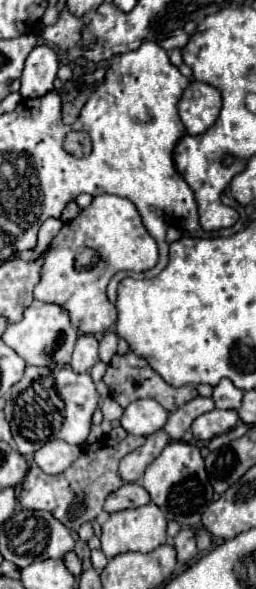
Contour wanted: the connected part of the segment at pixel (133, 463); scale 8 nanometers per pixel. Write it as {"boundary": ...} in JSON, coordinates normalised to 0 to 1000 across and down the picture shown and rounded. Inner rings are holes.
{"boundary":[[[621,728],[605,732],[598,739],[574,742],[574,749],[535,759],[527,766],[496,769],[480,779],[473,779],[473,789],[465,789],[465,806],[488,820],[520,820],[520,817],[543,817],[559,806],[566,806],[566,796],[574,789],[637,766],[645,756],[668,752],[668,742]]]}

